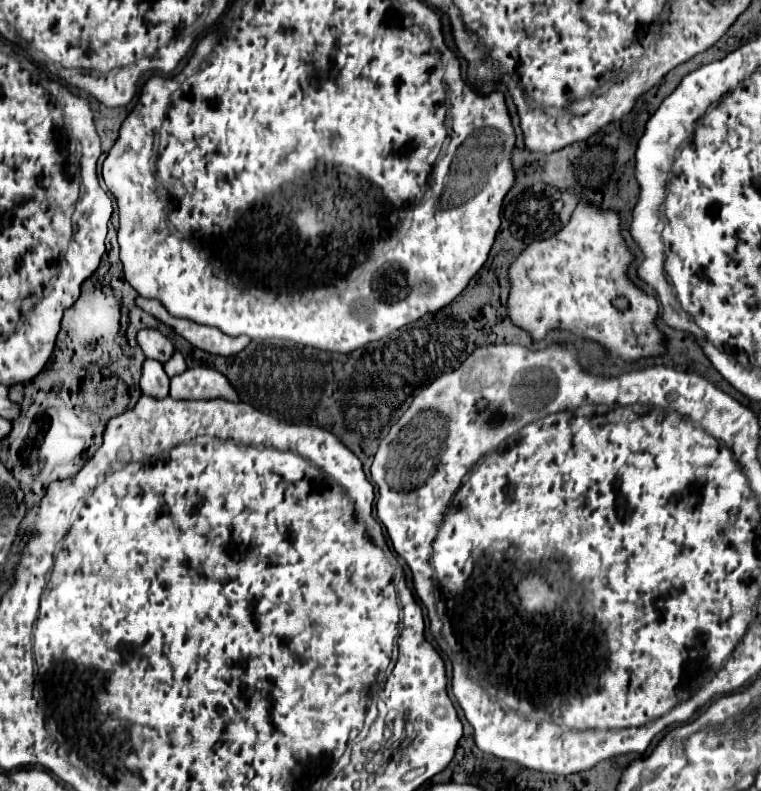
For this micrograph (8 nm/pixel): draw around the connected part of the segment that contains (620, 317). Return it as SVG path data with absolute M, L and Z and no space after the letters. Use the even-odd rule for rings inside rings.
M580 203L566 227L562 227L556 235L544 241L528 245L520 259L512 263L508 313L512 321L518 327L524 327L534 339L542 339L550 329L562 327L576 335L602 343L612 355L622 361L636 361L640 357L658 355L664 351L662 333L654 325L654 319L658 315L658 301L646 295L644 291L636 289L628 281L626 267L630 261L632 257L620 235L618 215L614 211L596 211L596 207Z

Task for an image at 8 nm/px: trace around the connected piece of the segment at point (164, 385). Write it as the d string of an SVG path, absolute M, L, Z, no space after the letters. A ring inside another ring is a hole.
M146 359L142 365L142 379L140 379L140 387L142 393L152 395L152 397L164 397L168 395L168 375L162 367L160 361L154 359Z

